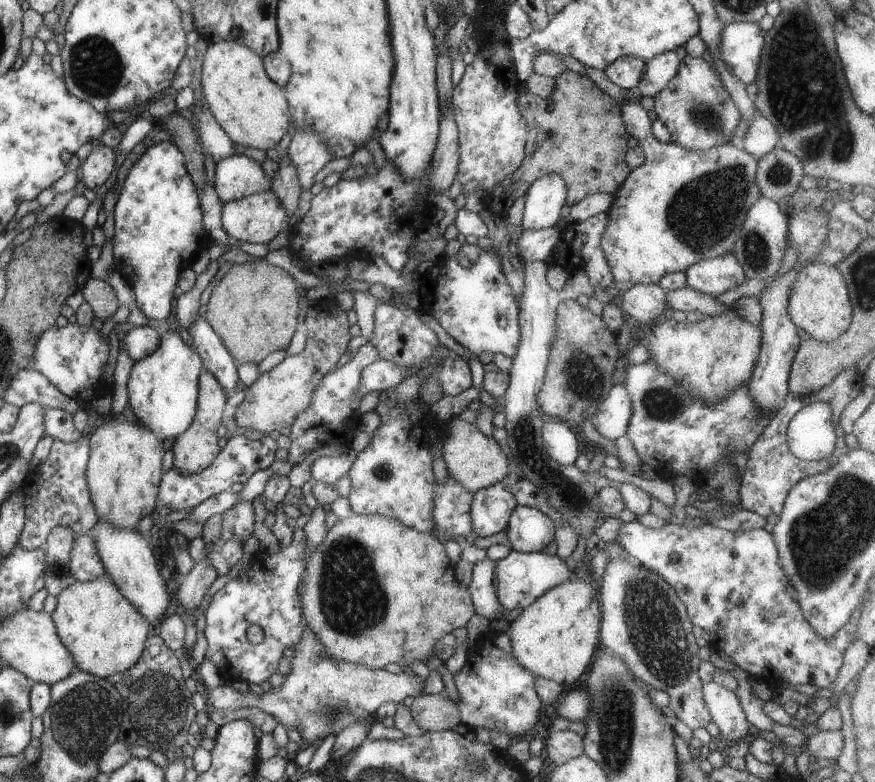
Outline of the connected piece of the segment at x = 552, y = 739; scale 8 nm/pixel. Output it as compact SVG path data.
M565 728L562 731L551 730L549 738L545 742L543 755L555 765L584 755L582 738L575 734L575 732L571 732L571 730Z

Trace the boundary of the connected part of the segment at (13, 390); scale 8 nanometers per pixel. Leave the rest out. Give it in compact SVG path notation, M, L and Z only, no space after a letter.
M30 368L19 370L11 376L10 384L7 391L3 392L1 400L17 408L35 403L42 407L65 410L71 415L83 408L81 400L64 396L55 386L49 384L45 376Z

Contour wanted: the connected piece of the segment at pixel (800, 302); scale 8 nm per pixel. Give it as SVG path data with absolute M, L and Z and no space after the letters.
M815 262L803 266L795 274L795 282L789 286L786 310L791 324L817 341L835 340L851 324L852 308L847 288L834 265Z

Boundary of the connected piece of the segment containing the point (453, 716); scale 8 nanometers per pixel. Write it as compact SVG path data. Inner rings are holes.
M442 692L415 696L409 710L411 718L423 731L447 731L461 722L459 705Z

